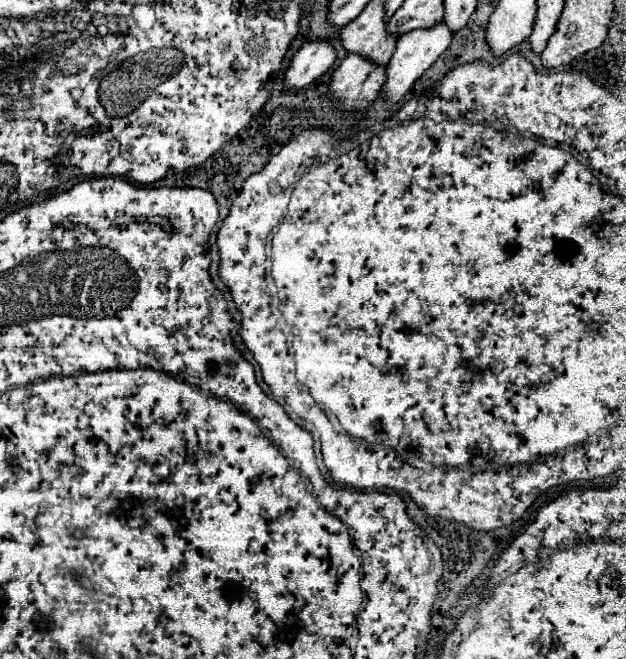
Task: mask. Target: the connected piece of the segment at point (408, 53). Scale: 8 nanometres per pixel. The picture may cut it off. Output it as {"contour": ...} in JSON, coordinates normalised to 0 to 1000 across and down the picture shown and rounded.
{"contour":[[[709,35],[696,38],[696,44],[658,47],[658,50],[649,50],[645,56],[639,56],[633,65],[633,77],[617,102],[617,126],[610,132],[610,150],[623,159],[633,159],[658,135],[661,123],[671,120],[671,114],[716,74],[719,62],[722,62],[722,50],[719,50],[719,44],[709,44]]]}

